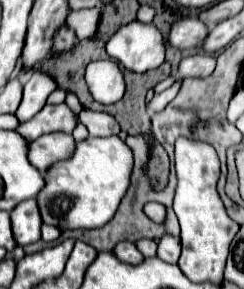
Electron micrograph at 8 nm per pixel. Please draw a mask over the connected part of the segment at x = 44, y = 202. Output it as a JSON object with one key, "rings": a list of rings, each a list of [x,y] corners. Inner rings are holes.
{"rings":[[[85,138],[75,144],[69,158],[55,162],[45,172],[45,186],[37,194],[37,206],[43,224],[57,226],[59,230],[101,228],[109,222],[127,192],[129,176],[133,170],[133,154],[129,146],[117,138]]]}

